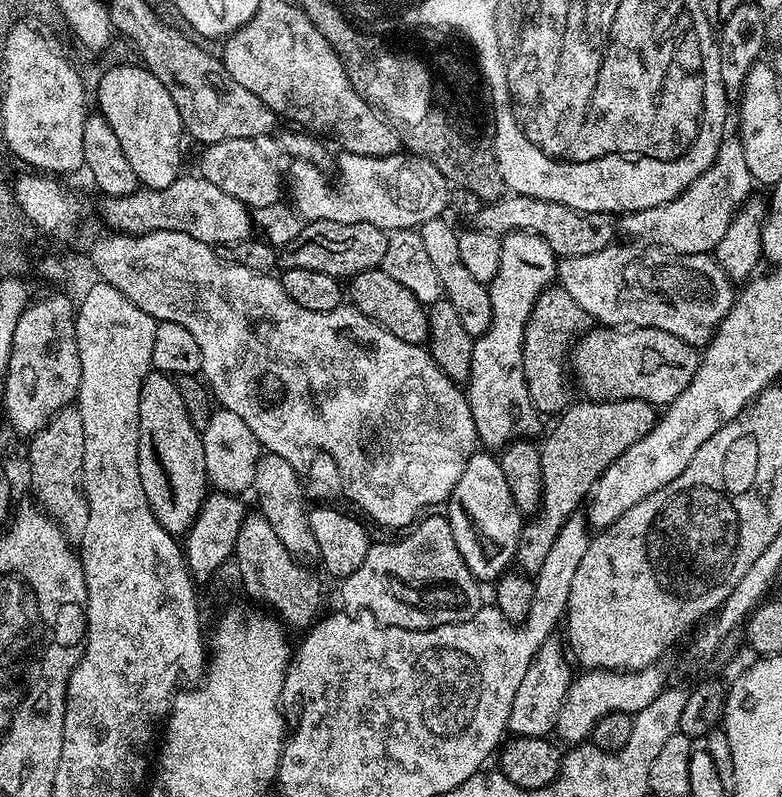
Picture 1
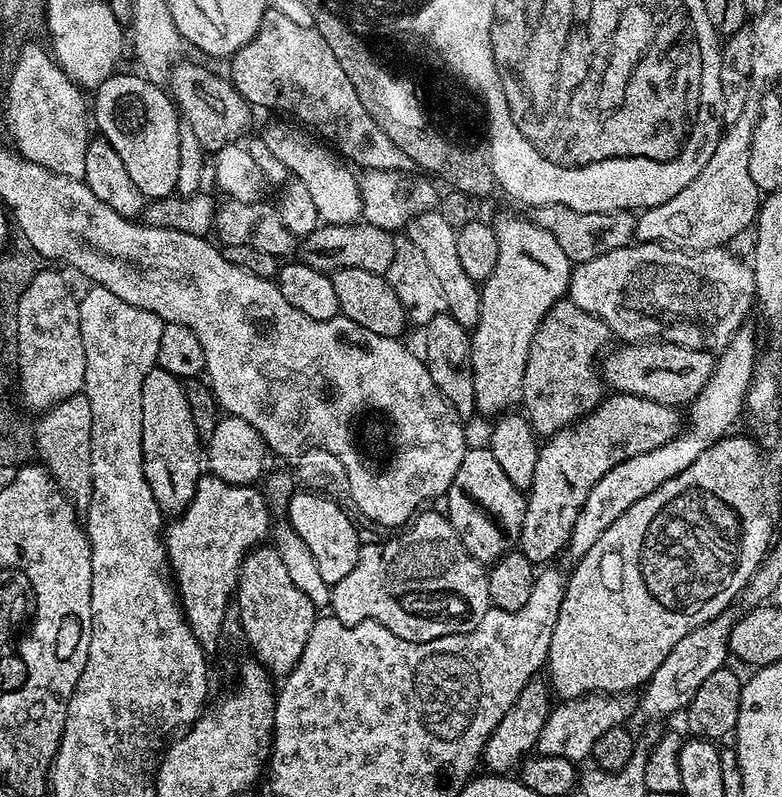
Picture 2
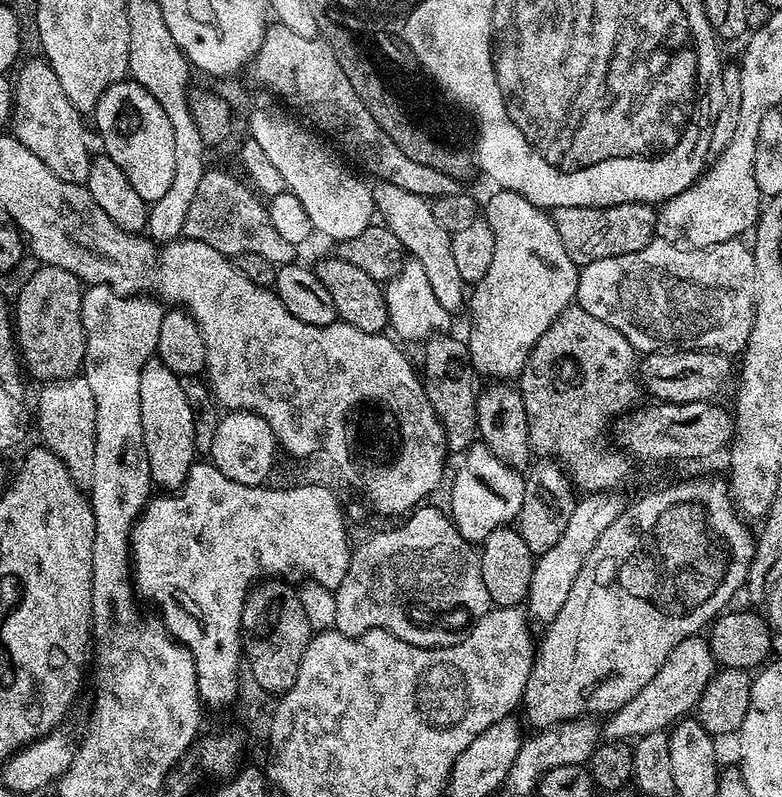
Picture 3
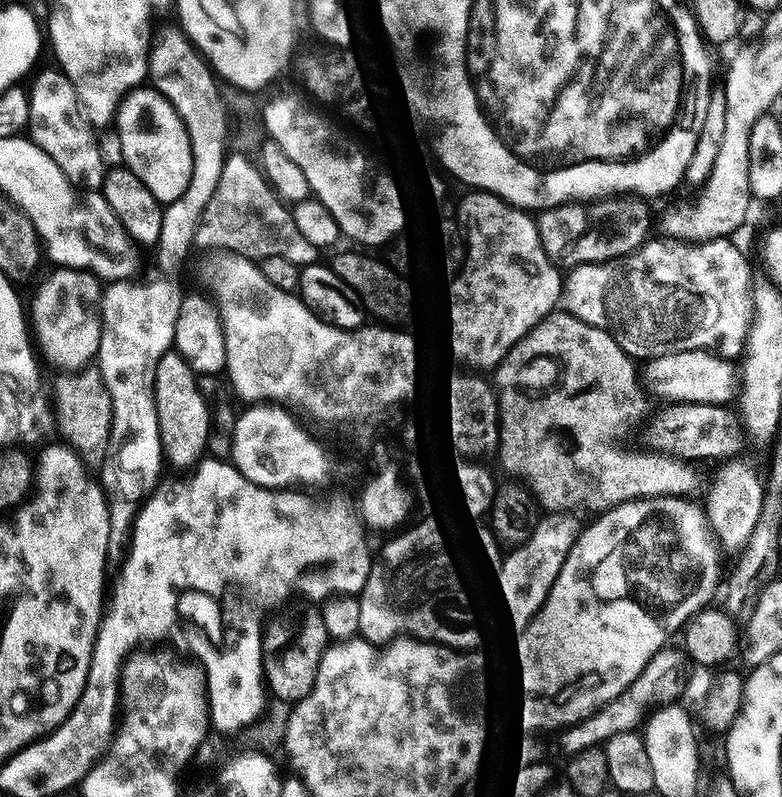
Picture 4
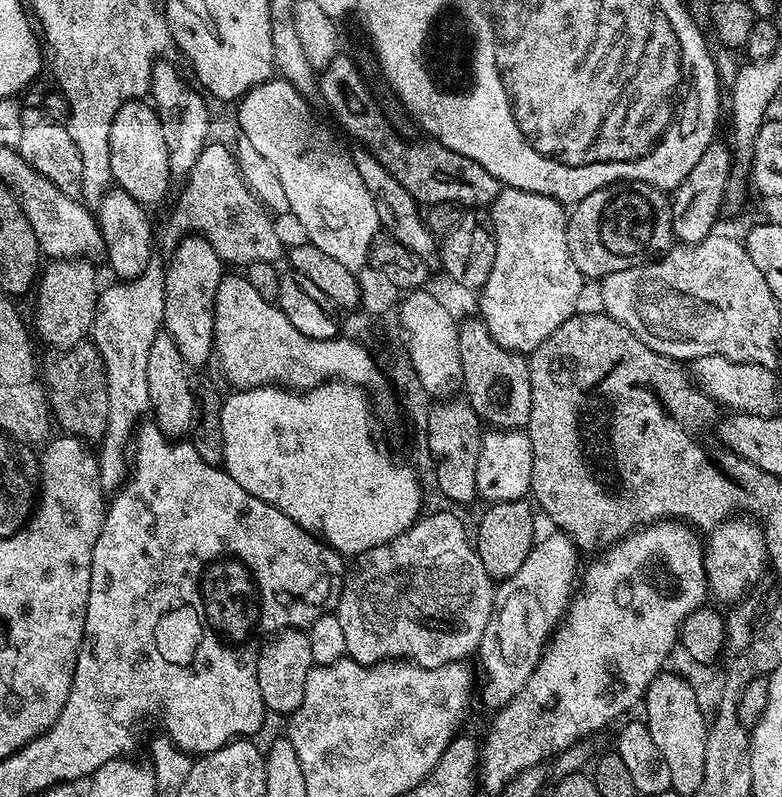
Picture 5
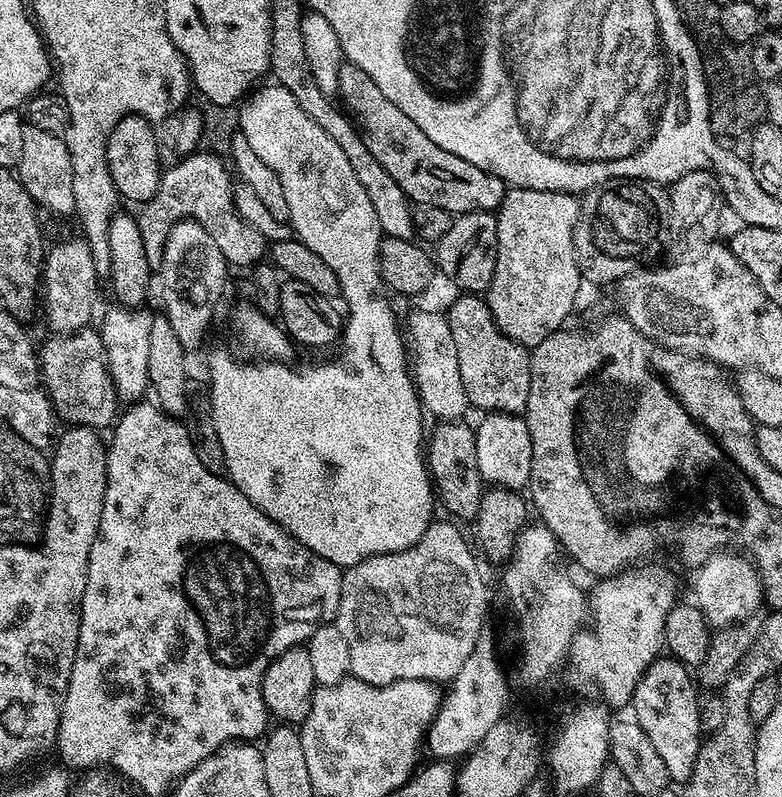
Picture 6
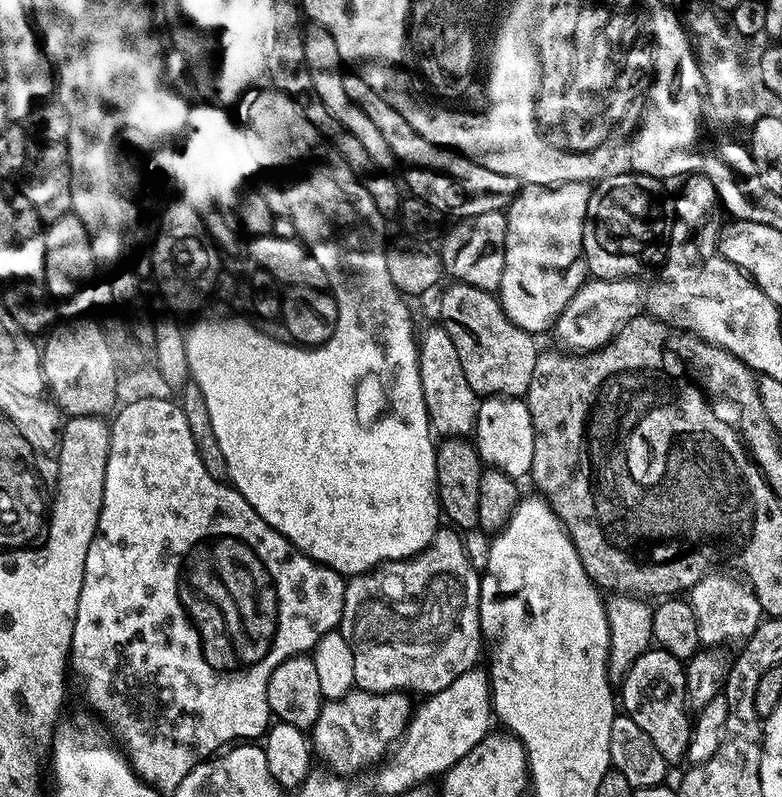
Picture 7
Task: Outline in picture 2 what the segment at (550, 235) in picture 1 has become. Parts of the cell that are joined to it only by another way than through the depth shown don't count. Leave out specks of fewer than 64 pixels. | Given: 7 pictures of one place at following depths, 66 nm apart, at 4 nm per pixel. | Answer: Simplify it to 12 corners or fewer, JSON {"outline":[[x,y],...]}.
{"outline":[[533,207],[573,265],[633,243],[637,213]]}

